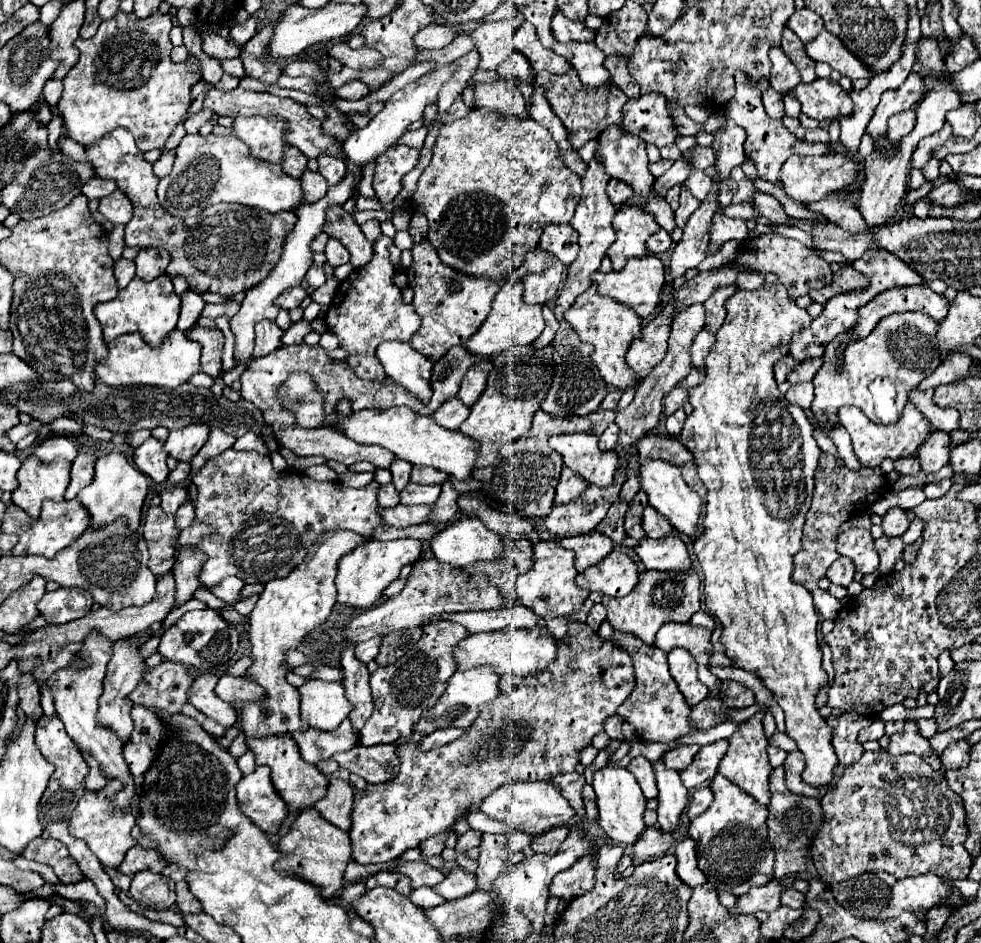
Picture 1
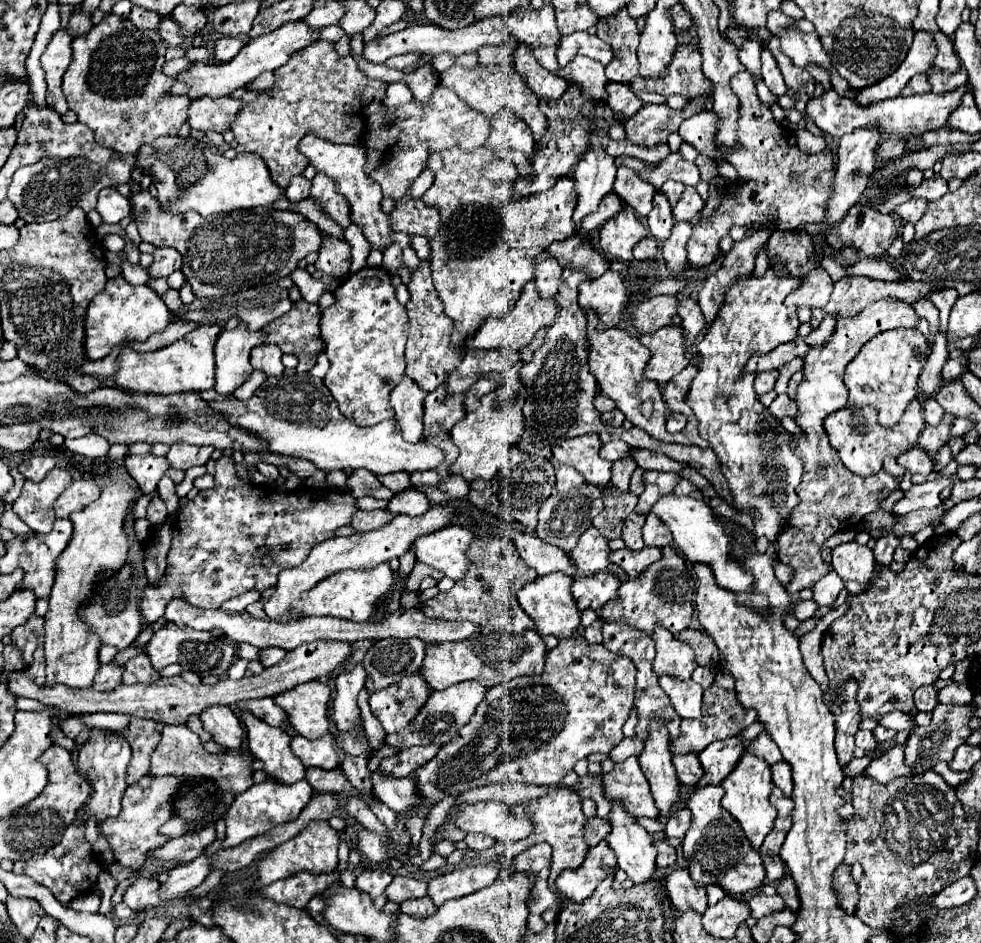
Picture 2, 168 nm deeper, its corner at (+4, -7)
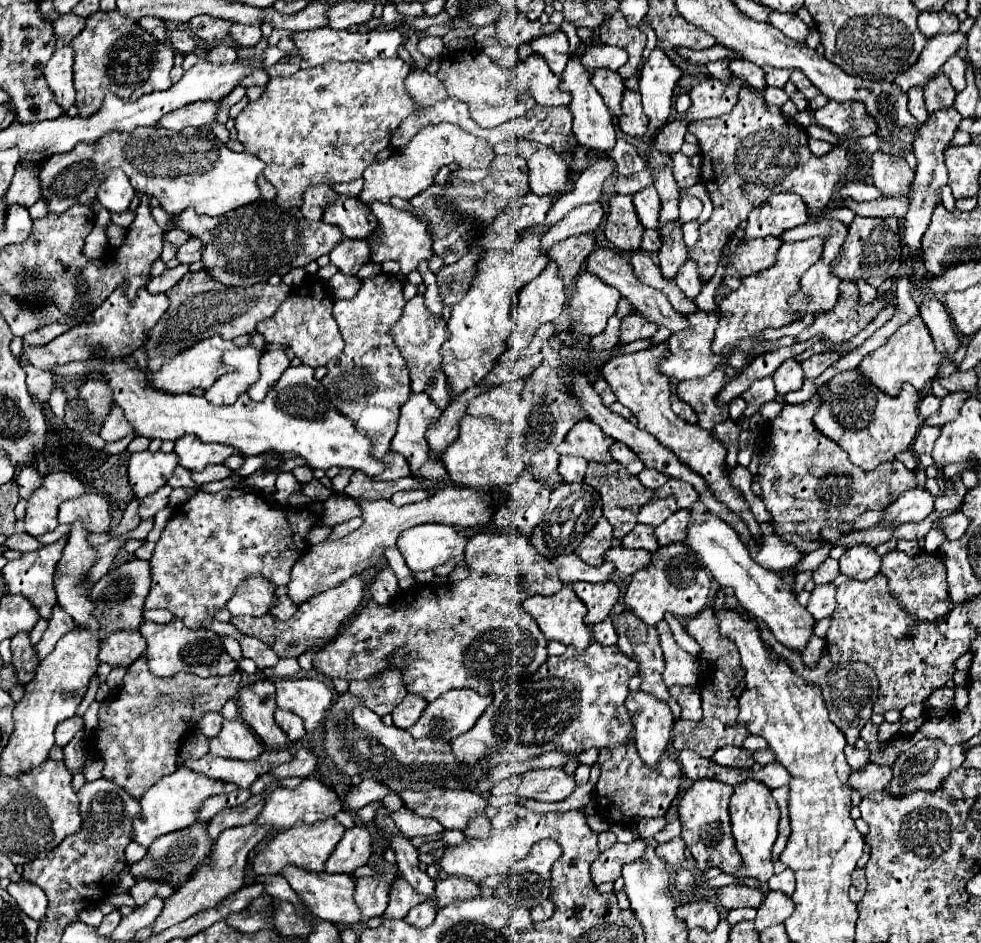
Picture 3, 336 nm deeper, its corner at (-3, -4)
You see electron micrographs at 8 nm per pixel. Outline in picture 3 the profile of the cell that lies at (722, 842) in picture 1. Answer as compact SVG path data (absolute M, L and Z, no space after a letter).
M699 780L695 782L679 802L679 820L683 824L681 838L691 850L701 872L707 868L721 868L725 874L735 874L737 868L743 868L743 858L735 848L731 838L731 818L729 818L729 798L733 788L719 780Z

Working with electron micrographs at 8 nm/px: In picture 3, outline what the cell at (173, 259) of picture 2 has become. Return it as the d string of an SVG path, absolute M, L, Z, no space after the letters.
M189 238L183 246L177 248L175 258L179 260L179 264L193 264L197 260L201 260L201 244L197 238Z

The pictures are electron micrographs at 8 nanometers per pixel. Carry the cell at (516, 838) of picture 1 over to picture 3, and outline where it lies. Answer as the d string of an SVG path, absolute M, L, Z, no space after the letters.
M445 876L435 882L437 904L443 908L455 900L465 900L481 894L481 886L475 880L467 880L463 876Z

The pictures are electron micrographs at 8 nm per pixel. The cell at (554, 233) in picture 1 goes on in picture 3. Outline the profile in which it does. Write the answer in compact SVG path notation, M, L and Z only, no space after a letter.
M595 242L595 248L587 256L587 268L585 270L591 272L593 276L597 276L599 280L603 280L605 284L617 288L621 292L621 296L627 298L637 312L641 312L643 316L647 316L649 320L653 320L653 322L657 322L661 326L667 326L671 332L679 332L679 330L685 330L689 326L687 320L685 320L685 316L679 314L679 312L675 312L671 308L669 300L661 292L657 292L657 290L653 290L653 288L649 288L649 286L645 286L645 284L639 282L639 278L633 274L633 268L631 268L631 264L627 260L623 260L617 252L599 246L599 242Z

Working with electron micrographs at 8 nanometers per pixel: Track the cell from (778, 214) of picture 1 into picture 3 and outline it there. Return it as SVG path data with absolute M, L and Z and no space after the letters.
M855 216L845 238L845 252L839 254L839 262L833 262L833 274L839 280L865 278L869 284L879 288L885 278L897 274L901 266L901 234L897 218L867 218Z

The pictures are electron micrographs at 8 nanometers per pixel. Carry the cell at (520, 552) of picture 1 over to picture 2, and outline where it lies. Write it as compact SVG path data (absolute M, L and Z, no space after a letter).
M488 535L488 537L474 537L474 541L468 547L468 571L466 575L456 581L456 585L448 591L448 593L438 593L433 599L428 599L420 605L420 611L426 615L426 611L430 613L431 618L440 619L440 621L472 621L480 627L480 631L476 631L470 639L458 641L458 643L436 643L436 645L428 645L426 647L426 657L422 661L420 667L420 675L424 677L424 681L428 683L428 687L432 691L442 691L450 685L462 683L462 681L478 681L480 685L484 685L486 689L498 685L498 683L508 683L514 677L522 677L522 675L540 675L544 671L544 655L546 655L546 645L542 641L540 635L532 635L534 627L532 627L532 619L528 619L528 615L524 615L520 603L518 603L518 589L524 587L526 583L534 581L538 577L536 571L532 571L518 555L516 545L510 537L496 537L496 535Z

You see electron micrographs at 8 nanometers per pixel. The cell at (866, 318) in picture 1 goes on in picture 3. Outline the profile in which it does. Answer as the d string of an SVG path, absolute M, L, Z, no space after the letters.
M815 394L811 400L807 400L803 404L787 404L781 410L781 414L769 424L769 436L765 442L765 448L775 450L773 458L771 458L771 462L761 460L761 464L759 464L761 490L763 490L761 500L775 520L773 530L779 538L783 536L783 540L795 542L795 546L803 554L809 554L821 546L819 544L821 528L825 528L825 526L835 528L841 522L851 522L859 514L863 514L865 510L883 510L883 508L887 508L887 504L891 504L891 500L897 500L899 494L917 486L915 472L907 470L905 464L899 460L881 464L873 472L865 472L861 468L855 468L849 462L843 448L839 448L839 444L835 444L833 440L827 440L827 436L823 436L815 428L815 424L811 424L815 410L819 410L819 398L821 396Z

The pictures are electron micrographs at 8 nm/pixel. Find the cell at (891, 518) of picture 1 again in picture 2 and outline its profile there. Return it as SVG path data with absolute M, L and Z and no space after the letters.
M886 535L884 539L878 539L872 553L878 565L890 565L892 563L892 553L894 549L900 545L900 539L896 539L896 535Z

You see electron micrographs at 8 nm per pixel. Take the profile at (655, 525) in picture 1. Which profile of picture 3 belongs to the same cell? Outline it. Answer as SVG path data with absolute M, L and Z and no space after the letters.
M677 510L673 516L669 516L663 524L655 528L657 542L671 544L671 542L683 542L687 536L687 524L689 524L689 510Z

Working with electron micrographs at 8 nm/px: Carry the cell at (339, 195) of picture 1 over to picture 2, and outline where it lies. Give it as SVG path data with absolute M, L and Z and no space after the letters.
M238 325L232 331L222 331L216 347L216 383L214 391L220 395L232 395L242 383L246 383L252 375L250 351L264 343L262 331L246 331L244 325Z

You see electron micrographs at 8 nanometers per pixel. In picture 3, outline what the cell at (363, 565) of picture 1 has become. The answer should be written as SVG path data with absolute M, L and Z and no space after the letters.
M353 576L349 580L345 580L343 584L327 590L327 592L321 592L317 596L313 596L309 602L303 602L297 612L289 618L289 620L279 620L271 614L265 614L265 616L235 616L231 618L231 622L247 636L255 636L267 644L271 644L271 648L281 656L291 656L291 658L297 658L301 656L303 650L309 650L313 646L321 646L321 642L329 642L337 630L341 628L343 622L347 622L359 608L361 600L363 600L363 588L365 588L365 582L361 576Z

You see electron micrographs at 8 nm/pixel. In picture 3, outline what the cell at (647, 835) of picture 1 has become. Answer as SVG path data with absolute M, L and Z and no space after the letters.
M673 838L671 842L663 842L655 846L655 852L659 852L659 856L669 864L669 866L677 866L685 860L685 844L683 838Z

